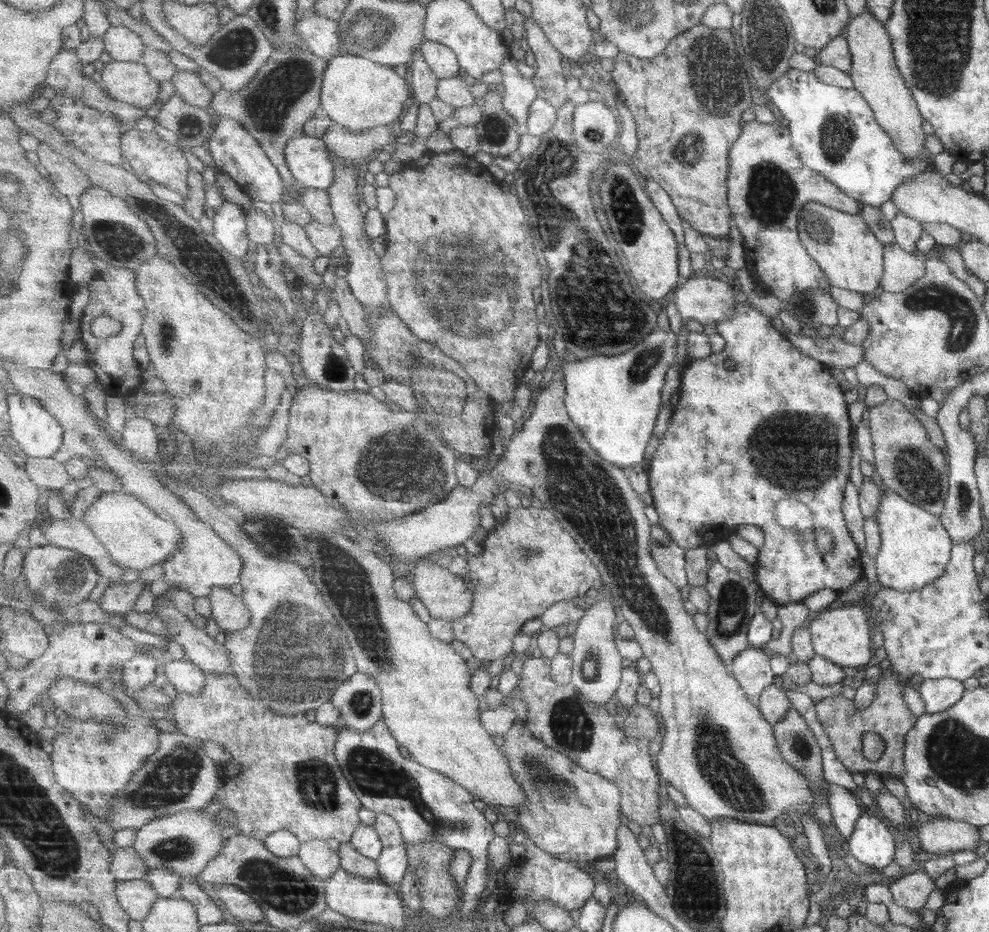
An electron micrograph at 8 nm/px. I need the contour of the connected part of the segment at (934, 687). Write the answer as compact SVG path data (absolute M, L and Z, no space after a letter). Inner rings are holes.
M952 678L923 679L919 685L925 713L935 714L947 710L963 694L963 685Z

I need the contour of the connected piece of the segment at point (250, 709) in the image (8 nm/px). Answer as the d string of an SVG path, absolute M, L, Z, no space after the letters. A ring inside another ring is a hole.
M206 672L206 685L201 694L178 693L173 698L173 718L176 721L177 730L182 733L203 739L204 741L213 741L221 744L226 752L232 756L232 761L221 763L219 769L219 788L214 802L219 798L223 802L222 806L229 806L229 812L225 810L222 814L226 817L226 825L233 824L241 831L241 835L258 838L263 841L269 834L276 833L278 830L287 829L293 832L302 843L313 839L327 840L334 838L339 843L350 842L356 828L362 823L360 819L360 810L363 803L353 790L353 787L346 780L340 762L336 757L336 744L338 741L338 730L336 726L323 726L319 722L310 722L305 718L304 714L282 715L280 712L274 711L263 701L253 698L252 694L240 683L240 680L231 672L227 674L216 674L216 672Z

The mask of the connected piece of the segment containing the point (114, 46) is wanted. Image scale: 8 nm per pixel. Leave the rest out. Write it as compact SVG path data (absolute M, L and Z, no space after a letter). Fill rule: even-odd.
M112 26L105 35L105 51L115 61L141 62L146 46L137 32L125 26Z

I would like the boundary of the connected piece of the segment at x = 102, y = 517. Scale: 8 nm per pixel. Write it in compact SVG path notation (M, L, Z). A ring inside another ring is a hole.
M117 488L107 493L102 492L98 500L87 509L83 522L108 548L109 556L124 570L140 572L152 570L155 564L163 566L167 558L179 551L183 541L181 530L173 522L161 518L137 496L121 492Z

